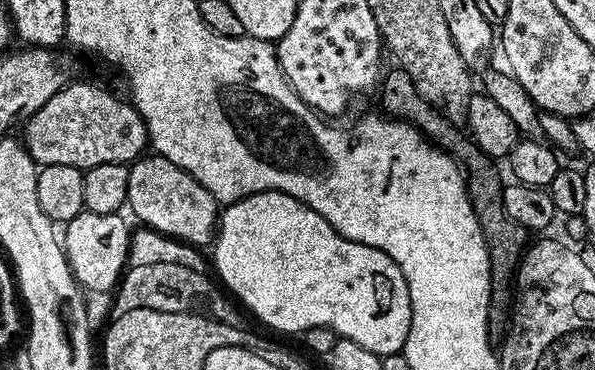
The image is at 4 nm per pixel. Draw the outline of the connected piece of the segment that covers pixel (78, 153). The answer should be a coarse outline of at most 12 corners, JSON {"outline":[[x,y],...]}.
{"outline":[[67,83],[24,122],[42,165],[129,165],[139,111],[101,85]]}

